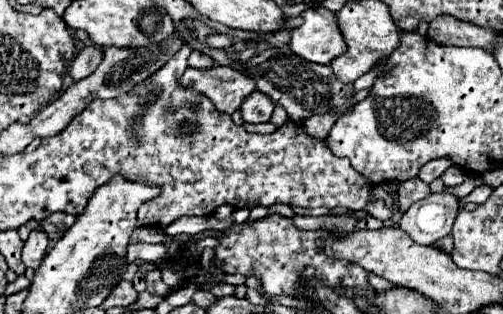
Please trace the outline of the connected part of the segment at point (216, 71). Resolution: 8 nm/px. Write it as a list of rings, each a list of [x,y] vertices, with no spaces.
[[[213,65],[209,69],[187,67],[187,71],[179,79],[179,85],[185,89],[191,87],[193,91],[207,95],[213,101],[215,109],[227,115],[237,111],[239,103],[251,91],[255,91],[253,79],[223,65]]]

